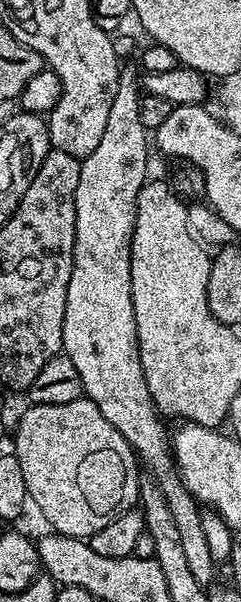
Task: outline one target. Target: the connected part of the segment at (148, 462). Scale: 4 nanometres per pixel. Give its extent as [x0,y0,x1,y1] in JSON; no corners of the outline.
[62,67,216,586]

